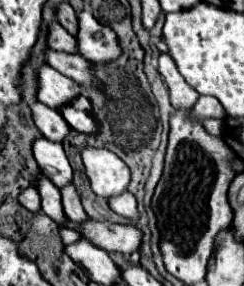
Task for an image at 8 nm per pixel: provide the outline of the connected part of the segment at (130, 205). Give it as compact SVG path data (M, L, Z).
M125 191L125 193L121 193L121 195L115 195L115 197L109 197L107 199L107 203L109 203L109 207L115 211L115 213L119 213L119 215L123 215L123 217L129 217L129 219L137 219L137 201L135 201L135 197L129 193L129 191Z

